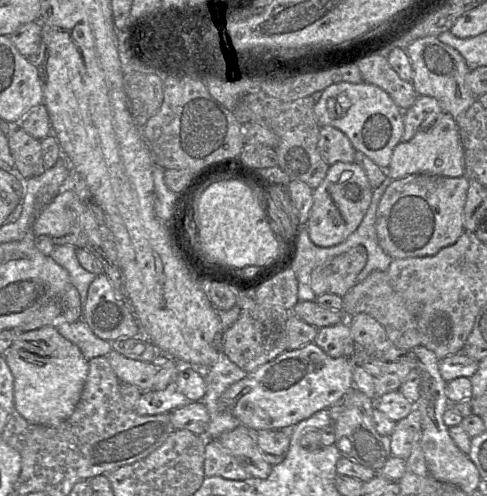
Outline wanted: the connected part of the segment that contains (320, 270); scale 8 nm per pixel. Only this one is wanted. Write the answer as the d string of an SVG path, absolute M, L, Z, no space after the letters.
M357 245L332 257L313 269L310 287L316 296L335 294L343 297L357 283L357 276L366 265L367 251Z

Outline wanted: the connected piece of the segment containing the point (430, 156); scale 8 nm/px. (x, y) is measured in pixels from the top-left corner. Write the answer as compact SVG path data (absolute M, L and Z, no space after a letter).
M443 112L430 126L420 129L409 141L399 142L386 169L391 180L411 174L432 174L443 177L464 176L464 153L455 119Z

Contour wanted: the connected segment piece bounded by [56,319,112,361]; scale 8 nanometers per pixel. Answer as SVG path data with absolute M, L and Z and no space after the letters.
M82 319L64 323L56 329L60 335L80 349L87 361L95 357L106 357L112 350L111 342L97 337Z

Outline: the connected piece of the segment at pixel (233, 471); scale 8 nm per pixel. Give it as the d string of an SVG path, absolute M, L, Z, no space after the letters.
M207 440L203 469L205 477L217 476L228 480L252 477L217 440Z

